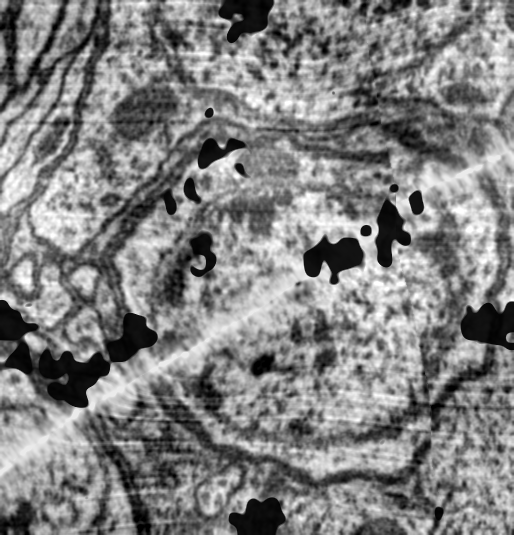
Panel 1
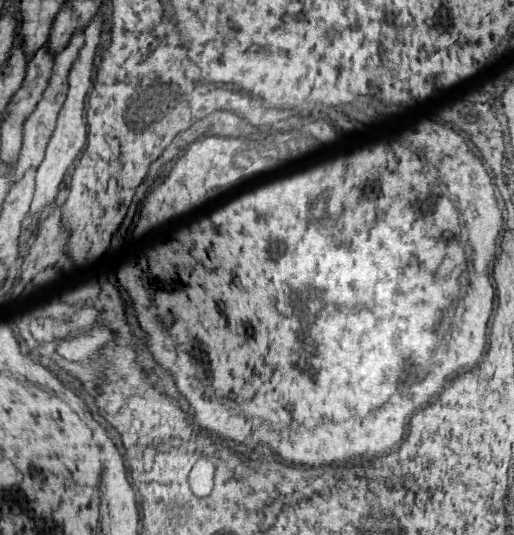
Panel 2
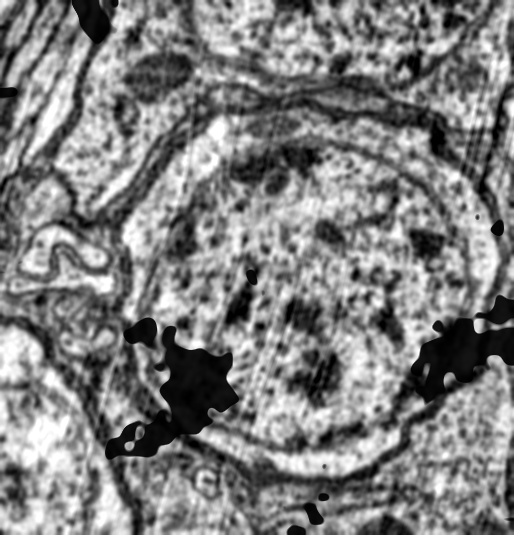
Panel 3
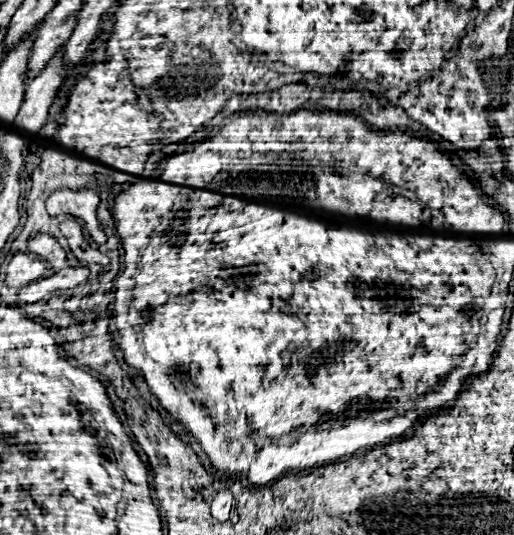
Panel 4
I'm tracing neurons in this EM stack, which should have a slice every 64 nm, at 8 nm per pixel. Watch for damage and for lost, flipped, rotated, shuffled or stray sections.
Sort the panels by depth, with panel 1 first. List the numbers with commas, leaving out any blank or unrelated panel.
1, 2, 3, 4

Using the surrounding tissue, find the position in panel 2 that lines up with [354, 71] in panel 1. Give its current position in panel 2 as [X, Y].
[364, 74]

